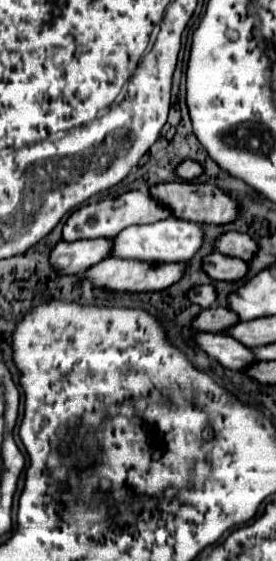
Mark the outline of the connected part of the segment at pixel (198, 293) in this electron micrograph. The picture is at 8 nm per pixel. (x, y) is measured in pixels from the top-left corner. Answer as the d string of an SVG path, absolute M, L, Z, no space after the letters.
M196 285L194 289L190 289L186 293L186 297L188 297L188 301L192 301L192 303L200 305L202 309L206 309L214 303L216 291L214 291L214 285Z

